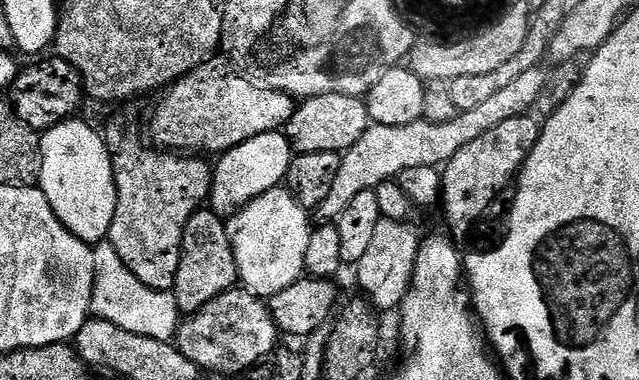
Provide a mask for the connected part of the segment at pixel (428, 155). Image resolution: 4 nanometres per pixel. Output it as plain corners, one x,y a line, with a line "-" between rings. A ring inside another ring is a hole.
542,67
529,70
521,74
521,78
509,82
509,86
504,86
496,95
490,96
484,104
458,113
449,122
431,124
421,119
409,122
409,126
371,124
365,134
361,134
361,138
353,142
349,151
342,153
343,161
337,170
333,190
329,190
329,198
325,198
325,202
321,202
317,209
317,216
320,216
318,219
323,222
338,221
339,216
345,214
345,206
349,206
349,202
353,202
357,194
373,190
387,180
395,180
401,170
414,170
417,166
446,166
453,154
461,150
461,146
469,146
469,142
474,142
476,138
481,138
481,134
501,126
501,122
509,122
509,118
528,115
541,94
544,79

